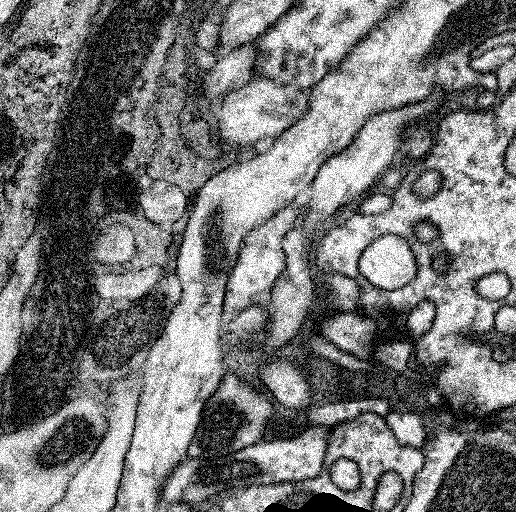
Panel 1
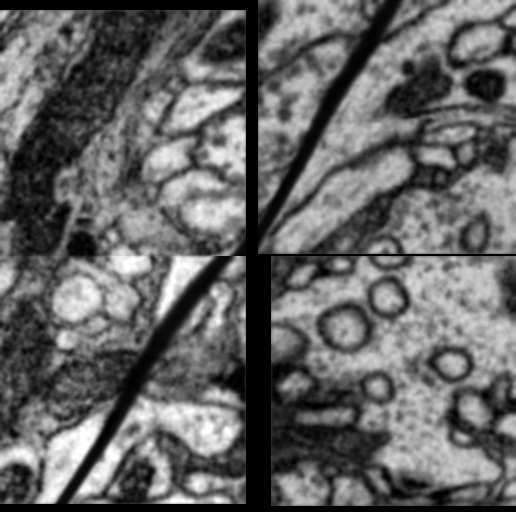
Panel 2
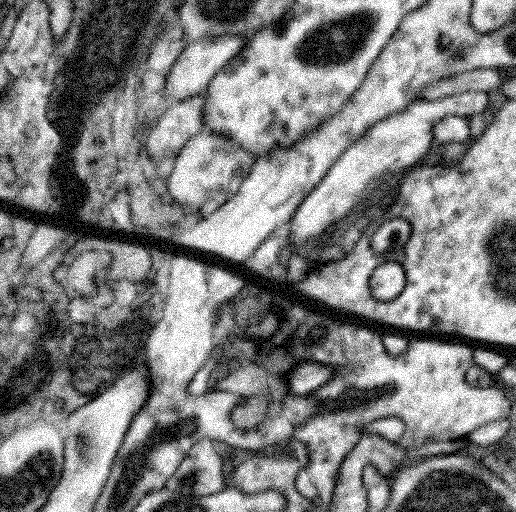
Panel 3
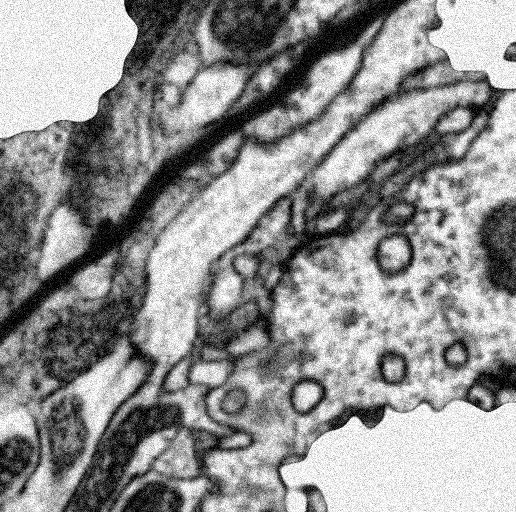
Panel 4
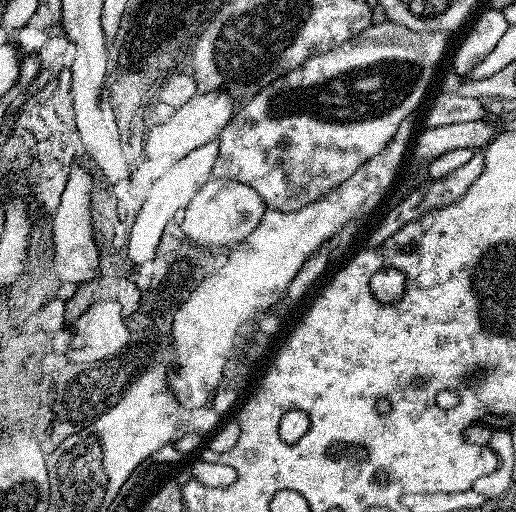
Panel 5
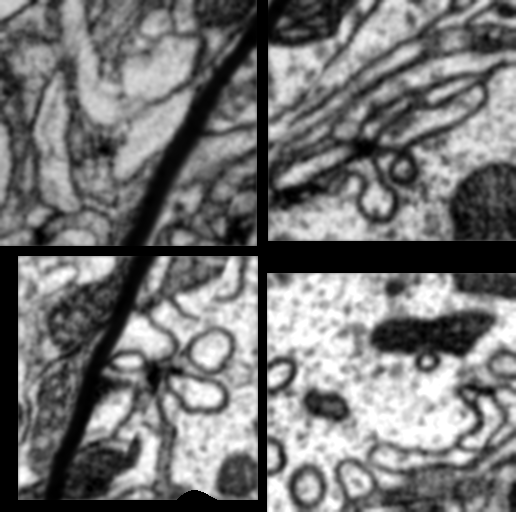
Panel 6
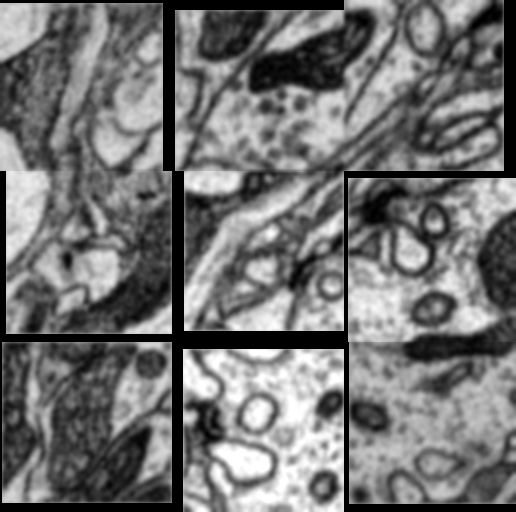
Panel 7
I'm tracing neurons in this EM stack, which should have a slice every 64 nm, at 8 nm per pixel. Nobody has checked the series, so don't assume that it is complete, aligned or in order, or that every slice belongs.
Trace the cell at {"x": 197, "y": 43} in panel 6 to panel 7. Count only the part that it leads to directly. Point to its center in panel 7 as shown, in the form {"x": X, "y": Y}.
{"x": 140, "y": 105}

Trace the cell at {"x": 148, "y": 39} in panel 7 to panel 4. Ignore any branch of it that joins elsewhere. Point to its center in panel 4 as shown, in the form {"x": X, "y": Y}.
{"x": 181, "y": 70}

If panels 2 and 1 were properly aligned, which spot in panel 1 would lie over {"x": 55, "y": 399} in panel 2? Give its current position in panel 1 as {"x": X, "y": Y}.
{"x": 100, "y": 347}

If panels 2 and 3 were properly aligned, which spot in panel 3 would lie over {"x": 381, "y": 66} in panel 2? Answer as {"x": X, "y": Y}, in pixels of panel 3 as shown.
{"x": 414, "y": 35}

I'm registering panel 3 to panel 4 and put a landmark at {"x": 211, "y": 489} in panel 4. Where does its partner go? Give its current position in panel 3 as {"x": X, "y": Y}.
{"x": 229, "y": 504}

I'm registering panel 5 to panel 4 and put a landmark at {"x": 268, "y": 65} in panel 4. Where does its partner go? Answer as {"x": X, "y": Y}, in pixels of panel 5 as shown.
{"x": 269, "y": 90}

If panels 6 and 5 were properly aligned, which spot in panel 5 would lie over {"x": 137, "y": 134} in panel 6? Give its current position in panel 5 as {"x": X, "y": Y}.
{"x": 158, "y": 197}

